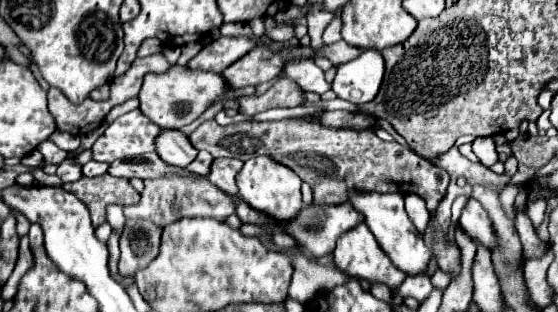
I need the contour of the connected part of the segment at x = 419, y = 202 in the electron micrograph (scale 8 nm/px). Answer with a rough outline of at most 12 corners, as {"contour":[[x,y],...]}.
{"contour":[[414,193],[404,197],[406,212],[420,233],[430,219],[424,199]]}

